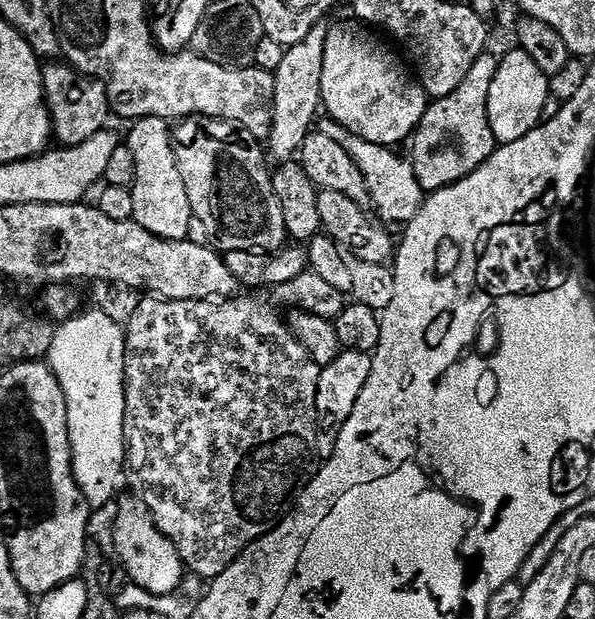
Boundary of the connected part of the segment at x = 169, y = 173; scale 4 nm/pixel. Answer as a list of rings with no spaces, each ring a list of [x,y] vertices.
[[[147,116],[135,121],[132,128],[126,132],[126,145],[133,152],[135,168],[134,183],[131,185],[134,198],[134,214],[132,219],[150,230],[163,240],[187,240],[189,239],[194,217],[188,187],[184,181],[184,175],[176,161],[176,150],[172,142],[173,129],[169,121],[157,116]]]

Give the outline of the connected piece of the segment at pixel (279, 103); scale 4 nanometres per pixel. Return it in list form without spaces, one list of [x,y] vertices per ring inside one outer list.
[[[317,26],[302,38],[302,42],[291,45],[282,58],[282,66],[274,73],[276,89],[272,103],[272,135],[270,137],[270,152],[277,156],[277,161],[283,162],[295,157],[308,133],[313,131],[322,108],[320,91],[322,90],[322,70],[324,55],[328,49],[330,32],[327,27]]]

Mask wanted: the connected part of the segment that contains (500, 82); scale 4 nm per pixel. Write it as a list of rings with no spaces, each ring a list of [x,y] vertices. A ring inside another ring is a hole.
[[[519,46],[513,47],[513,52],[508,52],[503,57],[499,57],[494,82],[490,82],[490,94],[488,95],[488,121],[492,127],[492,133],[496,139],[497,145],[518,142],[530,130],[534,130],[536,125],[542,121],[542,110],[546,102],[550,99],[550,80],[545,76],[542,70],[538,70],[538,62],[530,58]]]

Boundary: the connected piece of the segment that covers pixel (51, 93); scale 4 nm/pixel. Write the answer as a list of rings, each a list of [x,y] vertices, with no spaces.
[[[52,62],[43,69],[44,98],[52,117],[52,135],[63,147],[76,147],[94,137],[109,123],[110,105],[103,84],[64,62]]]

